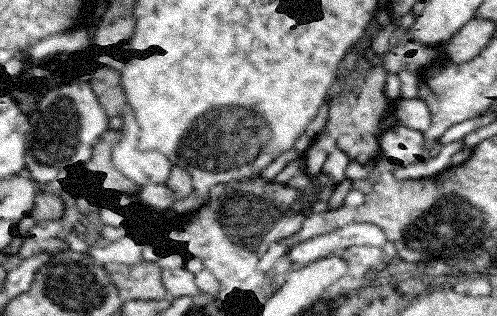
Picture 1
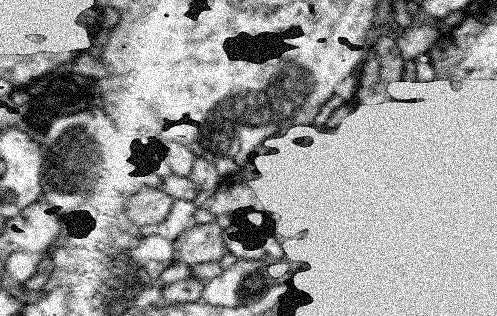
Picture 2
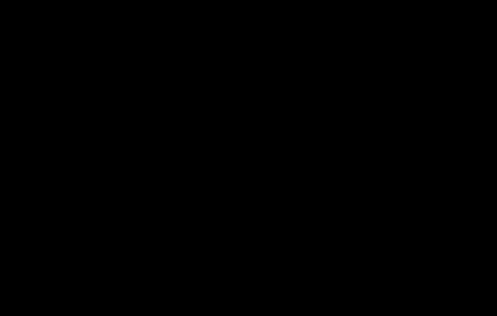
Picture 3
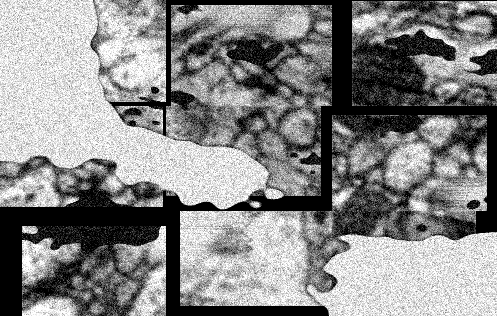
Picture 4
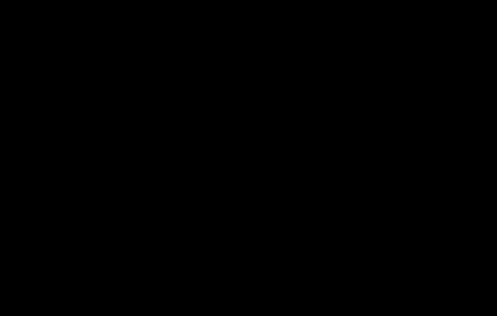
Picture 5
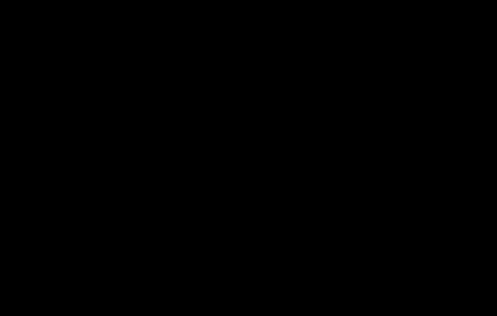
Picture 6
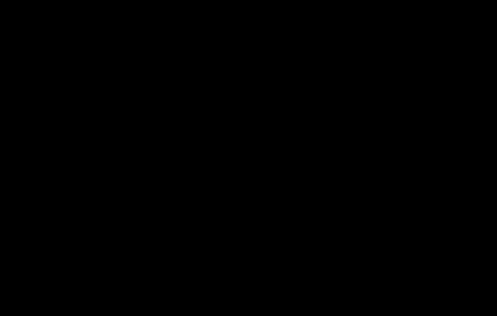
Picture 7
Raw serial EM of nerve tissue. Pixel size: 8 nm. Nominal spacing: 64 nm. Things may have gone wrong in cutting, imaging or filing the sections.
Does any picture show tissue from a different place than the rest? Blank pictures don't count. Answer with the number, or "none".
none

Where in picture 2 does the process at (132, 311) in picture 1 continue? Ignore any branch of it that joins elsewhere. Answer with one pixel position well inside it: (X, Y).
(202, 271)

